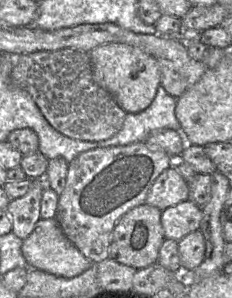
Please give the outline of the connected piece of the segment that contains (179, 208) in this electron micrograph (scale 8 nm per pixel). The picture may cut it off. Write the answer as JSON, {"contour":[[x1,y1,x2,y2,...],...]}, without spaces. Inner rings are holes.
{"contour":[[186,200,162,211,161,224,165,239,180,241,199,230,203,217,202,208]]}

